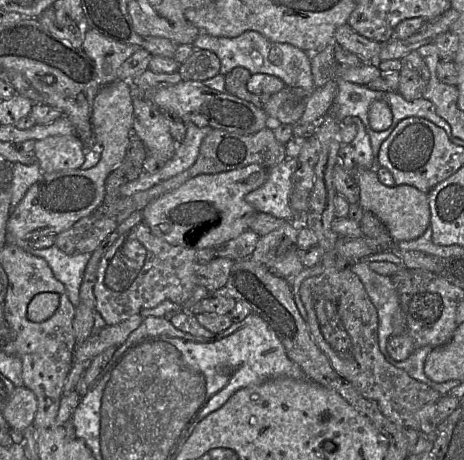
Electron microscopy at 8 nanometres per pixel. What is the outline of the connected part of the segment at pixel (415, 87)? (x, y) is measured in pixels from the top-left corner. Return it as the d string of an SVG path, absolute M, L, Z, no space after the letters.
M412 51L401 60L398 92L408 101L423 98L430 72L418 51Z

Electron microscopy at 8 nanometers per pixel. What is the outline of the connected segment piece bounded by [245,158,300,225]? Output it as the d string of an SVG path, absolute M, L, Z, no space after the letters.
M286 158L267 169L268 177L265 183L245 196L245 201L257 213L266 213L278 219L300 224L300 218L290 206L292 176L296 170L296 161L295 158Z

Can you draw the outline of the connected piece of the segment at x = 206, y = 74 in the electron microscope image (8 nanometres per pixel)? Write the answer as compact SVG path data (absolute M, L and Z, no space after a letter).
M195 49L179 65L178 73L184 81L203 82L220 73L220 60L212 51Z

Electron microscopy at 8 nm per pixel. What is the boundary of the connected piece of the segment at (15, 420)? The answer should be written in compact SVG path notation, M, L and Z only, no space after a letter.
M22 386L15 387L2 414L11 429L24 432L30 425L34 425L37 409L36 395L32 390Z

